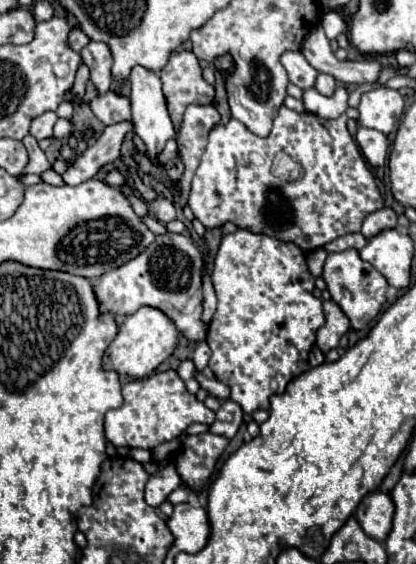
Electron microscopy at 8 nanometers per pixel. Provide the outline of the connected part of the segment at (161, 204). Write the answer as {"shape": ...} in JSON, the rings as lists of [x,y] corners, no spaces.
{"shape":[[[160,198],[156,202],[150,204],[150,214],[154,214],[160,222],[170,222],[174,218],[178,218],[178,212],[176,212],[176,206],[172,200],[166,200],[166,198]]]}

